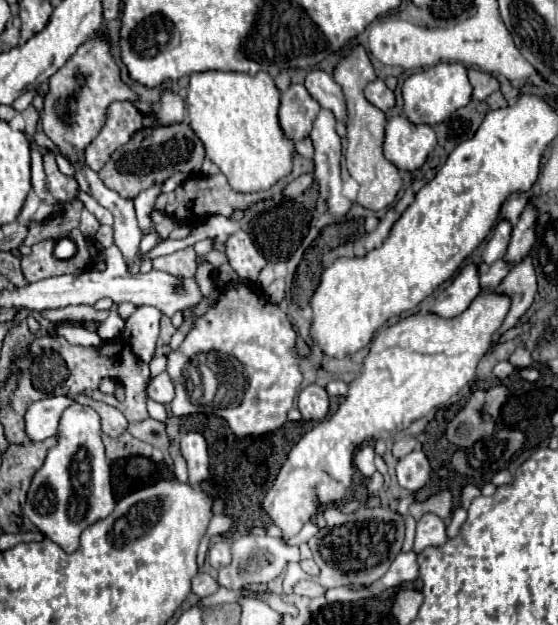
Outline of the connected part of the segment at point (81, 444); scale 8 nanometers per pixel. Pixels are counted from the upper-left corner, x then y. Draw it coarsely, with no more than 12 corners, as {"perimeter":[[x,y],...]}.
{"perimeter":[[72,403],[24,513],[66,553],[114,511],[100,417]]}

